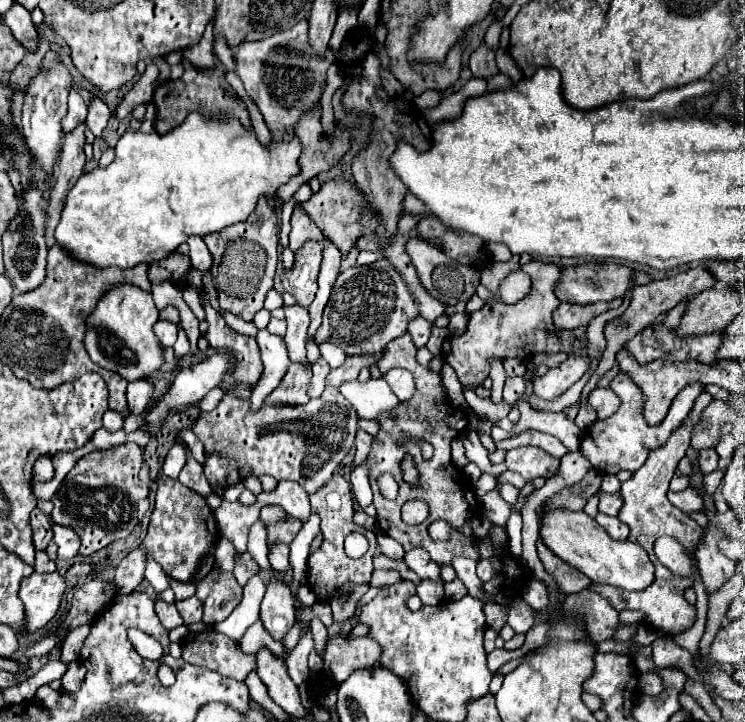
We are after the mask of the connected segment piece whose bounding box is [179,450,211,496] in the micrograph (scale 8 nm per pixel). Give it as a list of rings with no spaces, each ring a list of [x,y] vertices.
[[[187,450],[187,454],[189,454],[189,460],[179,474],[179,482],[183,482],[187,488],[199,492],[201,496],[207,496],[211,492],[211,484],[207,484],[207,478],[203,476],[203,468],[199,462],[195,462],[191,450]]]

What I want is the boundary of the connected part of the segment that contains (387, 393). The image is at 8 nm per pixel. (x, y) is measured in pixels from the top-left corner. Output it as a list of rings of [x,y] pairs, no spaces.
[[[383,378],[359,382],[343,382],[339,392],[355,406],[361,418],[377,418],[381,412],[387,412],[399,404],[397,396]]]

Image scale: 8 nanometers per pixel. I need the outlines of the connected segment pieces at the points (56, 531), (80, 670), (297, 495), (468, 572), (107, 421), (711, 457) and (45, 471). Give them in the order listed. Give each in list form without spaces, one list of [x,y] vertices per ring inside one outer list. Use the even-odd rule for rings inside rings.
[[[53,524],[53,540],[57,544],[57,558],[73,558],[79,550],[79,536],[71,528]]]
[[[75,660],[75,662],[69,664],[69,670],[63,674],[61,688],[69,690],[69,692],[75,692],[75,690],[79,690],[79,684],[83,682],[83,678],[85,678],[85,668],[79,660]]]
[[[287,480],[279,482],[273,492],[259,494],[257,502],[261,502],[263,506],[265,504],[277,504],[287,512],[287,516],[293,516],[301,522],[307,522],[309,514],[311,514],[307,492],[301,488],[301,484],[287,482]]]
[[[455,558],[455,560],[451,562],[451,566],[455,568],[457,578],[467,586],[469,594],[485,602],[487,594],[483,594],[483,592],[481,592],[481,588],[479,588],[483,582],[481,582],[481,580],[477,578],[477,574],[475,574],[475,564],[477,564],[475,560],[467,560],[467,558]]]
[[[107,412],[103,414],[103,428],[107,428],[109,432],[113,430],[121,430],[123,428],[123,416],[119,412]]]
[[[703,450],[699,452],[699,468],[703,474],[709,474],[717,468],[717,462],[719,462],[719,454],[715,450]]]
[[[41,456],[33,466],[33,482],[47,482],[53,478],[53,462],[47,456]]]

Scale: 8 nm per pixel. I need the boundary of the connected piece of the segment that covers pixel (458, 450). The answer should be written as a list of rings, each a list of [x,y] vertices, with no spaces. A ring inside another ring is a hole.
[[[455,438],[453,440],[453,462],[455,462],[455,466],[459,466],[459,468],[465,468],[467,464],[469,464],[469,460],[467,460],[467,456],[465,456],[465,446],[463,446],[463,442],[459,440],[459,438]]]

